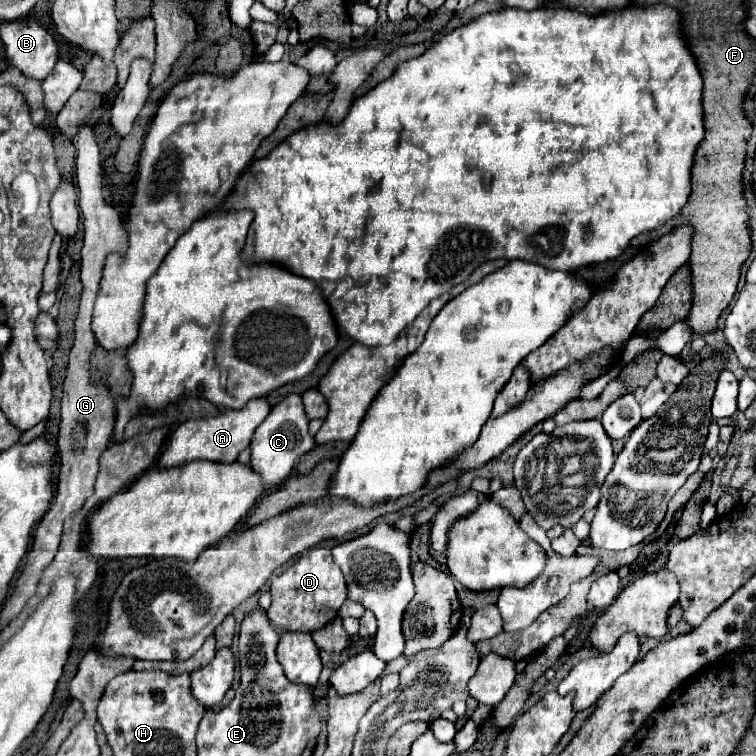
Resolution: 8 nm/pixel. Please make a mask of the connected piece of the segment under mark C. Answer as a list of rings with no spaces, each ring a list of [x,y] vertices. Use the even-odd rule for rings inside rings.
[[[298,394],[286,396],[280,404],[272,408],[268,418],[256,428],[252,436],[252,462],[250,466],[264,478],[266,488],[280,486],[292,472],[296,458],[308,454],[316,446],[314,438],[308,432],[308,416],[304,414],[304,404]]]

